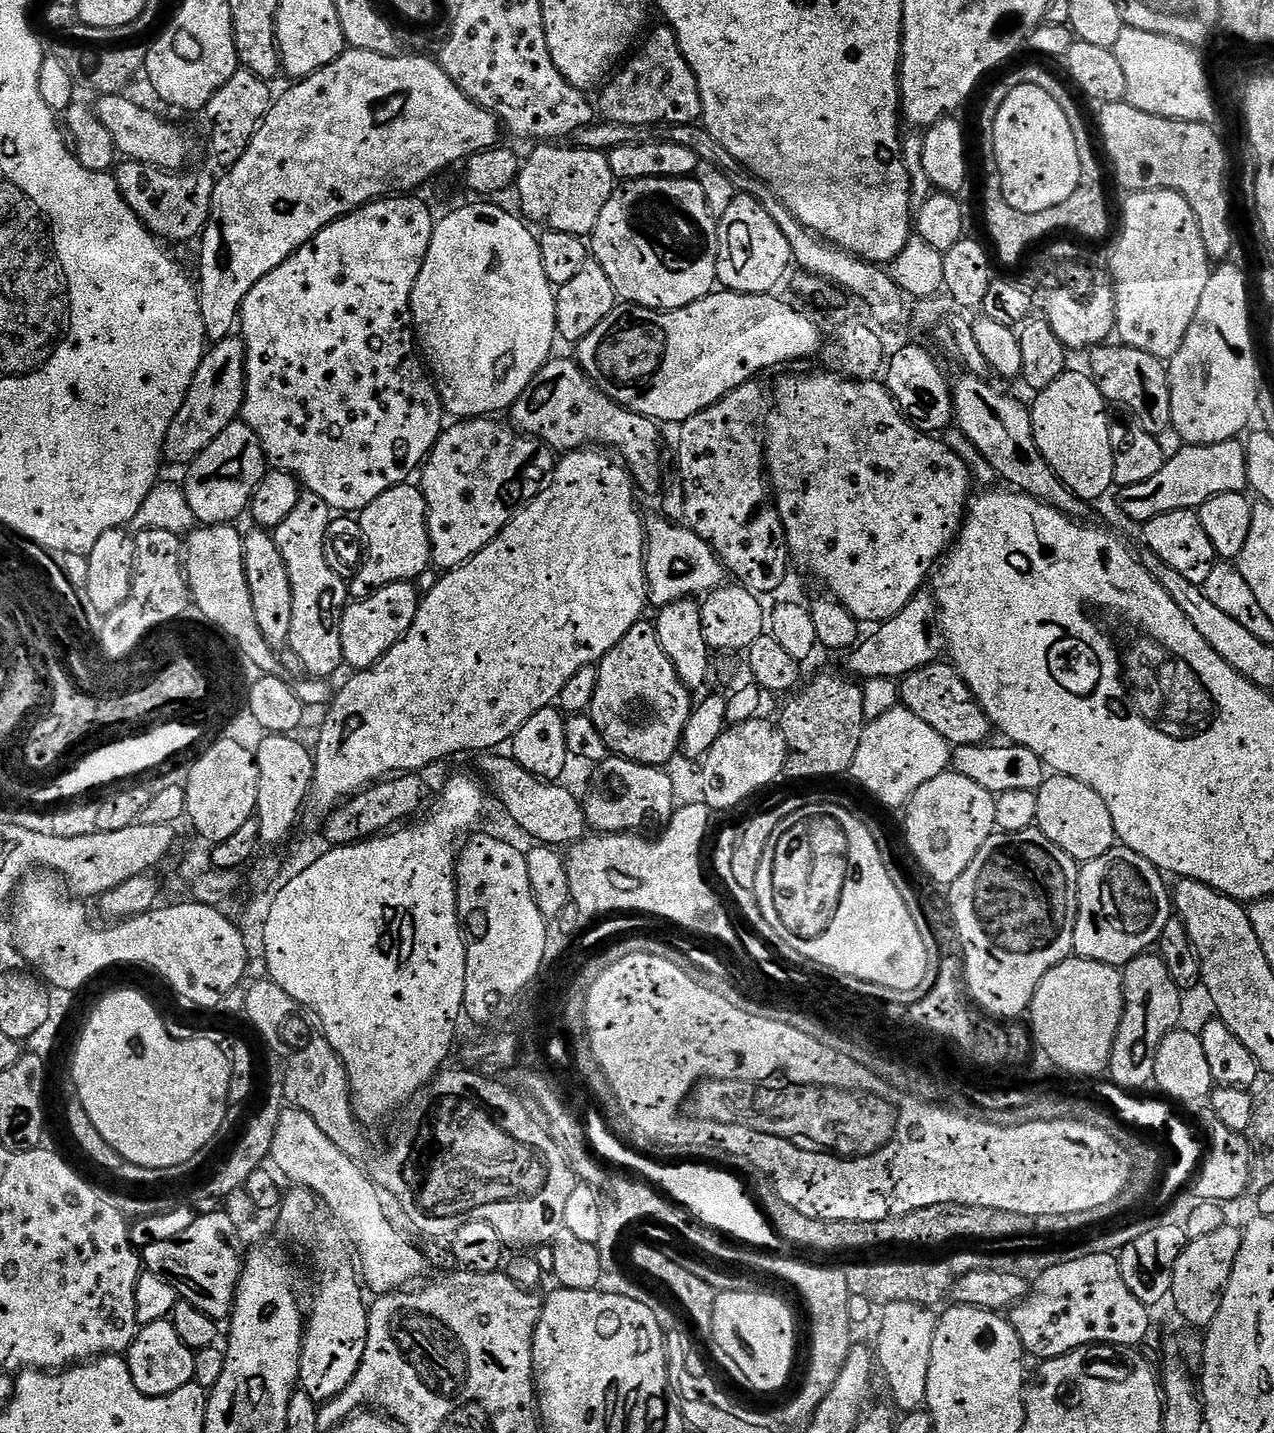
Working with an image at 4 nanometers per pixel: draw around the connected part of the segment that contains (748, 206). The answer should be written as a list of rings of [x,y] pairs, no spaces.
[[[737,195],[734,202],[730,202],[730,210],[718,218],[718,270],[716,279],[729,292],[745,292],[746,294],[771,293],[772,288],[784,275],[787,277],[788,264],[793,263],[790,242],[786,242],[786,234],[778,230],[778,222],[766,214],[766,210],[760,205],[755,196]]]

